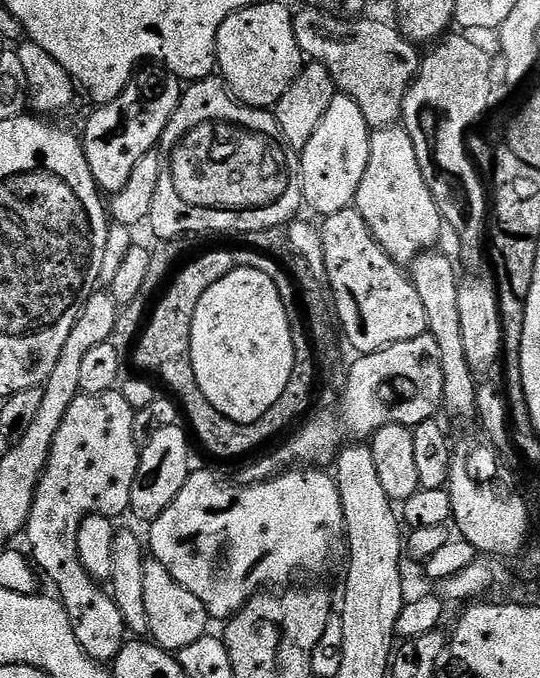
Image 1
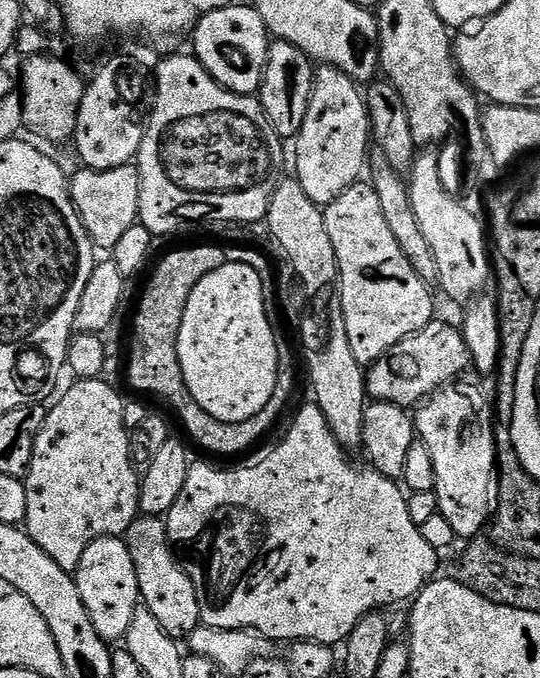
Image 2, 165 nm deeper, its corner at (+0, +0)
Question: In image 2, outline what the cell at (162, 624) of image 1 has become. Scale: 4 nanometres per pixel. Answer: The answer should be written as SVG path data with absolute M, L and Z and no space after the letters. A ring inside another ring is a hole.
M137 515L136 521L124 533L130 558L134 558L134 574L138 574L140 599L143 607L158 618L162 630L178 642L183 641L193 630L201 627L200 603L194 590L194 582L188 577L188 571L178 559L170 538L168 525L159 516Z

